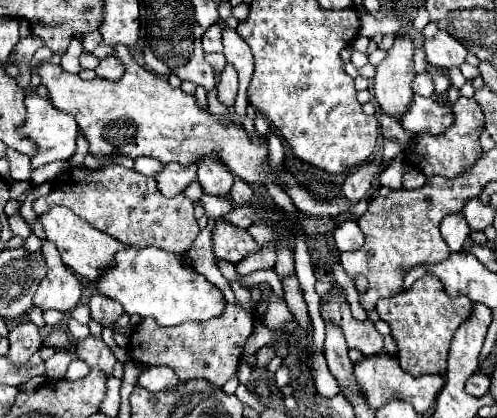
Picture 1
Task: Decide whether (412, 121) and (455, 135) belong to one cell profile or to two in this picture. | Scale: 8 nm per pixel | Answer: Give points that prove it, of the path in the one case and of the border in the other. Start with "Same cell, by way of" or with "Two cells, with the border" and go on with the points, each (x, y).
Two cells, with the border (415, 136), (424, 133), (430, 135), (439, 135), (443, 132), (446, 132), (447, 128), (450, 128), (453, 125), (453, 114)

